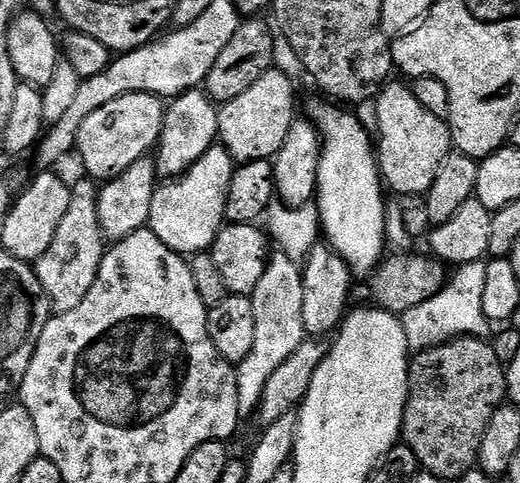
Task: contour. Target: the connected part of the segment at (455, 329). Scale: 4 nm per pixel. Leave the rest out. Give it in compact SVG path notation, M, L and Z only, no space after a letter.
M472 262L460 267L454 274L457 275L454 278L452 275L444 288L435 296L431 296L431 300L400 315L405 335L414 351L430 350L433 346L442 346L453 338L477 336L485 332L481 330L490 329L491 323L483 316L485 262Z

